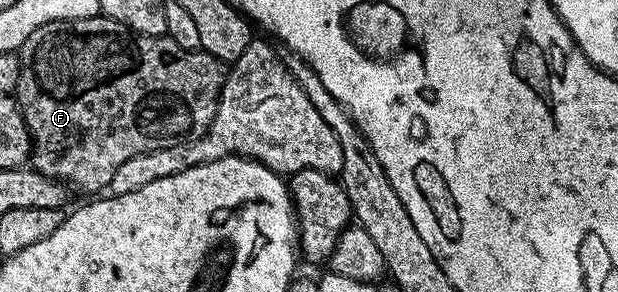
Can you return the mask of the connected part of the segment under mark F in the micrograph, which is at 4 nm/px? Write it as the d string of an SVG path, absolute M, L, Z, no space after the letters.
M105 16L44 24L40 28L36 28L36 32L32 32L32 36L28 36L28 40L22 45L20 57L22 71L20 72L20 84L16 91L16 101L18 107L22 109L26 127L30 129L33 145L37 149L38 146L42 149L39 154L37 151L33 155L33 169L40 171L41 174L48 175L50 178L59 179L71 187L74 185L78 190L105 191L109 187L116 168L120 168L120 164L124 164L124 160L132 160L132 156L140 156L153 150L177 146L179 142L193 142L195 138L204 136L206 129L210 127L216 116L216 108L228 73L227 67L219 58L206 53L201 48L185 50L180 48L176 44L176 40L172 40L169 36L137 34L134 30L129 30L124 24Z

